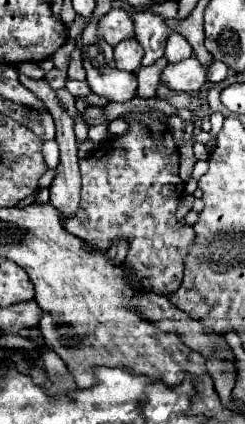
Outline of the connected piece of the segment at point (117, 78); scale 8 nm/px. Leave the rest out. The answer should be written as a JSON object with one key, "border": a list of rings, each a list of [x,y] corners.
{"border":[[[91,21],[83,31],[83,65],[87,83],[93,93],[111,103],[125,103],[135,97],[137,77],[129,71],[119,71],[113,61],[113,47],[97,39],[97,21]]]}

